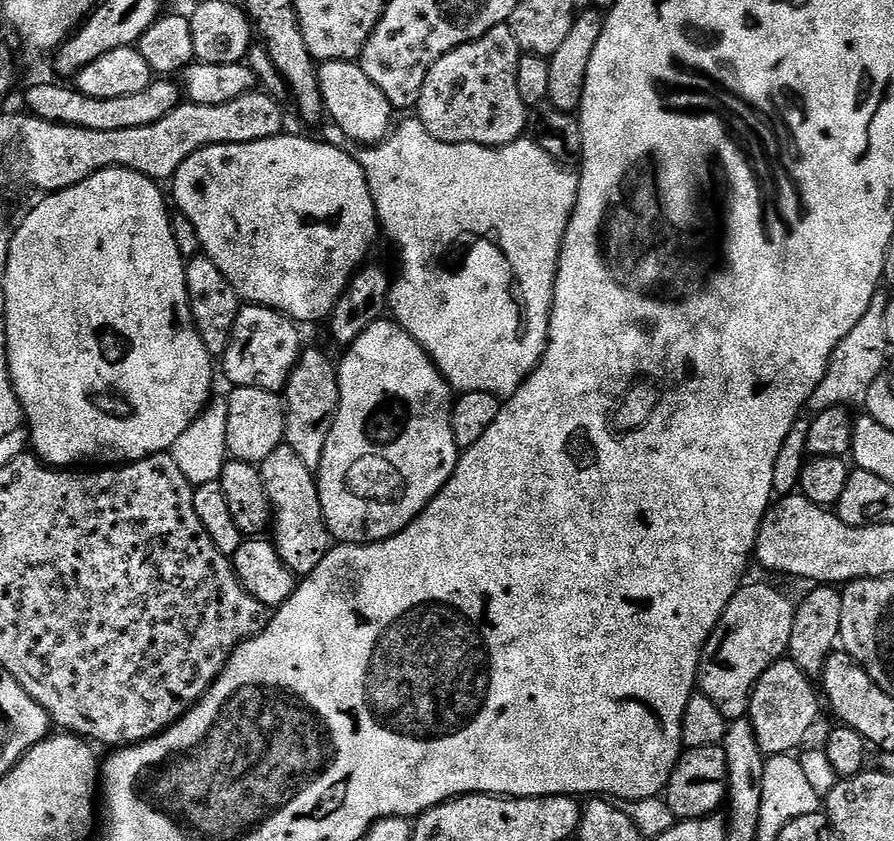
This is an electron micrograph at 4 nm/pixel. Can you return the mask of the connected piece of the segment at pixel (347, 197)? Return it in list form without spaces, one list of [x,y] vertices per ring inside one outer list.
[[[281,134],[274,138],[245,144],[215,144],[190,154],[190,158],[182,162],[182,166],[170,181],[170,187],[172,187],[170,196],[174,204],[176,199],[176,204],[180,207],[177,208],[179,215],[190,218],[190,222],[194,222],[194,230],[198,230],[198,242],[203,255],[212,259],[214,266],[218,266],[218,270],[226,274],[230,286],[234,286],[241,301],[260,304],[263,308],[272,308],[275,312],[282,312],[297,322],[303,322],[303,320],[324,322],[332,315],[338,298],[342,298],[348,283],[352,281],[352,275],[360,271],[362,265],[369,259],[368,251],[375,246],[376,235],[379,237],[382,229],[380,221],[376,218],[374,198],[370,194],[370,186],[366,182],[366,174],[360,163],[332,144],[323,143],[316,138],[307,140],[304,136],[288,135]]]

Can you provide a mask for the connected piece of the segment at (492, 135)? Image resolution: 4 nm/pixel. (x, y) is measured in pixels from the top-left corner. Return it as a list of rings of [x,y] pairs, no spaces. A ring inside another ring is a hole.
[[[508,23],[494,26],[482,38],[450,50],[426,74],[415,111],[434,138],[447,144],[501,148],[521,139],[530,124],[530,110],[518,95],[518,62],[522,53]]]

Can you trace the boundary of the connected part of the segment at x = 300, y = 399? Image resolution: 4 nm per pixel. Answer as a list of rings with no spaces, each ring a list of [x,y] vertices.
[[[305,347],[300,361],[288,375],[288,387],[282,393],[284,402],[284,443],[298,454],[306,470],[313,474],[320,471],[322,450],[326,450],[326,438],[330,434],[330,423],[340,401],[340,377],[335,363],[328,361],[324,352]]]

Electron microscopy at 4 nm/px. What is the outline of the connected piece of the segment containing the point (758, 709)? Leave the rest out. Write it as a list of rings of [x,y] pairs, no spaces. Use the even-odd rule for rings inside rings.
[[[791,658],[770,666],[770,670],[758,678],[752,691],[747,719],[752,721],[756,741],[765,757],[795,753],[801,747],[799,744],[807,738],[808,731],[815,726],[816,719],[820,716],[822,700],[817,685],[815,688],[812,684],[815,683]]]

